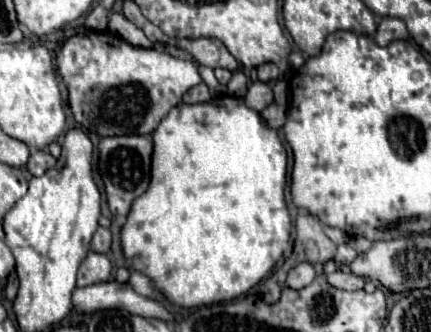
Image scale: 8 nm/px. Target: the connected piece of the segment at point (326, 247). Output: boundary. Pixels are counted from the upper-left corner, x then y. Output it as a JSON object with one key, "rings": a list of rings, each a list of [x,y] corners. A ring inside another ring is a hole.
{"rings":[[[300,211],[296,217],[296,241],[294,241],[294,263],[326,263],[334,259],[336,245],[326,237],[322,223],[308,211]]]}

